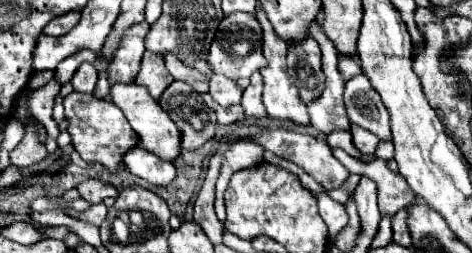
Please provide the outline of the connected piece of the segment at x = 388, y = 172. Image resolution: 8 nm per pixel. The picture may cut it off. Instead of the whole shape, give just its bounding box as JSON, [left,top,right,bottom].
[361,160,417,214]

